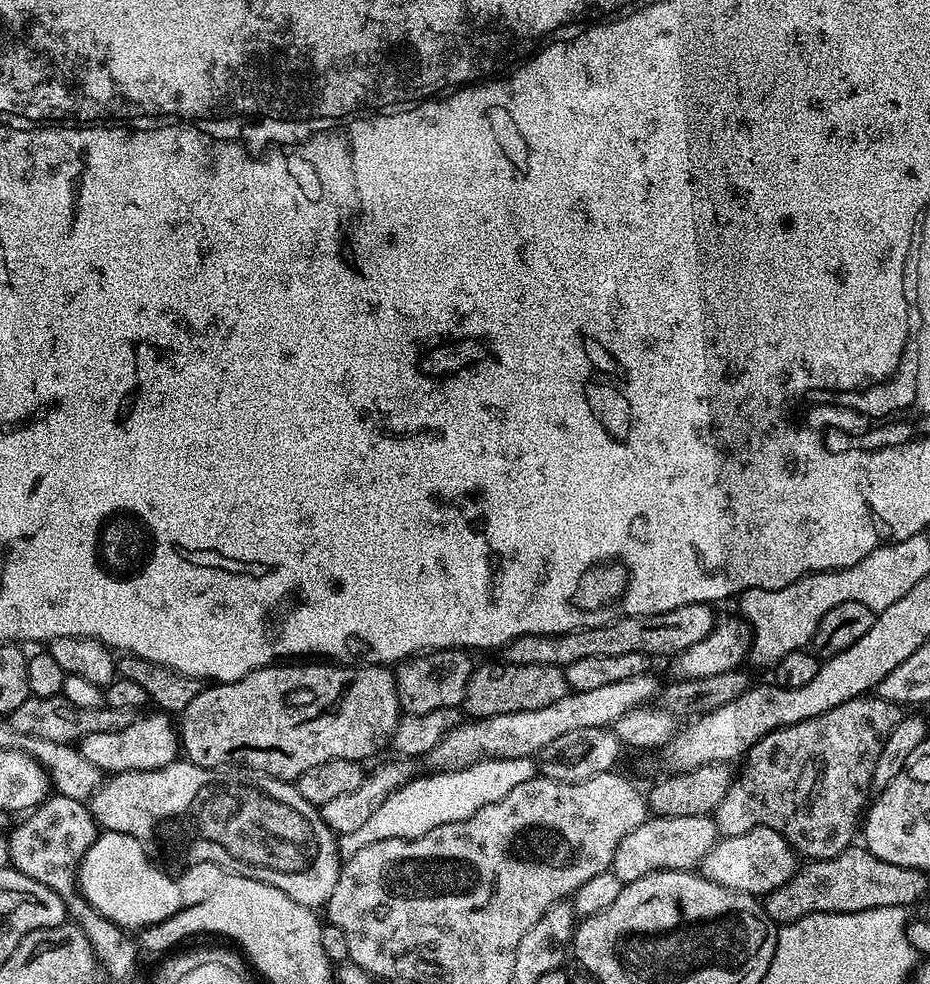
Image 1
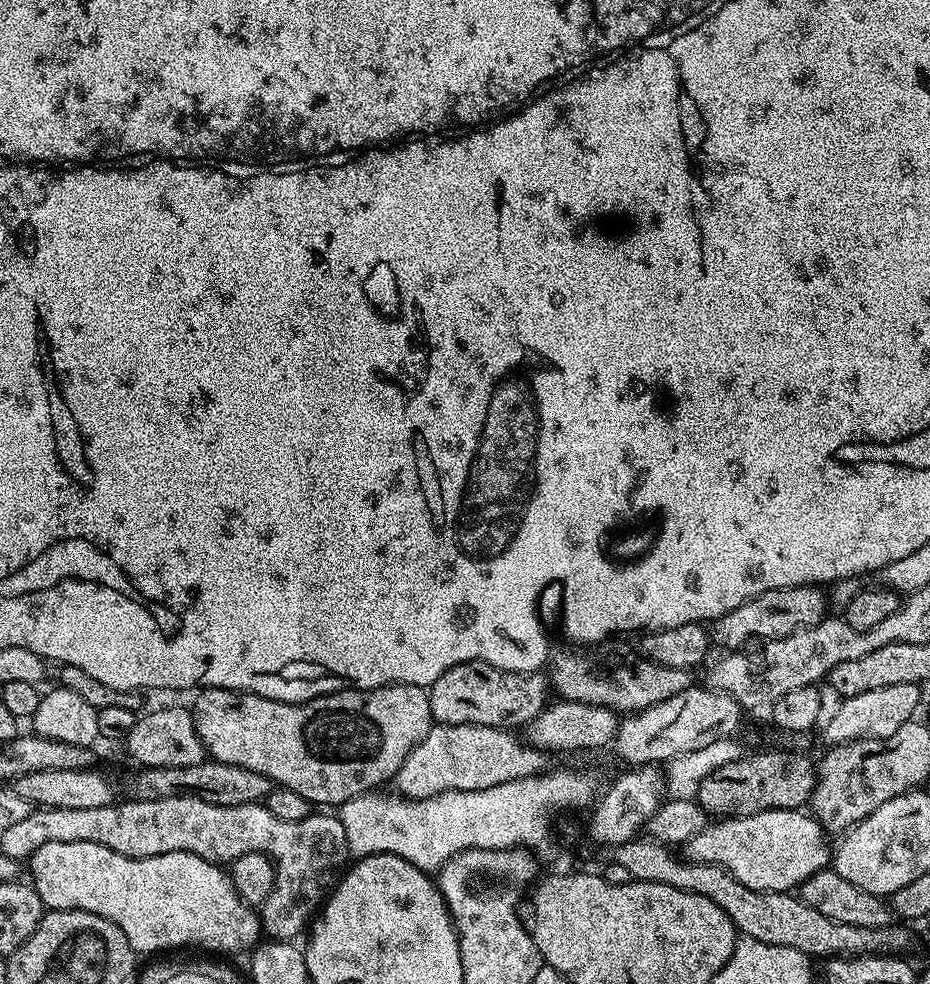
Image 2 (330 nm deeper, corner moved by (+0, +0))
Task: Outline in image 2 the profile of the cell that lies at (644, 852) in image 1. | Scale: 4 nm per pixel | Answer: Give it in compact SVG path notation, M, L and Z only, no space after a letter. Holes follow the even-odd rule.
M775 808L753 816L717 819L698 834L694 834L694 838L690 838L688 843L683 845L682 852L691 863L716 864L726 869L734 879L742 882L742 886L755 892L791 893L799 889L800 885L805 884L814 874L825 871L831 865L834 848L831 843L828 845L828 840L829 833L824 831L815 815L804 810Z

